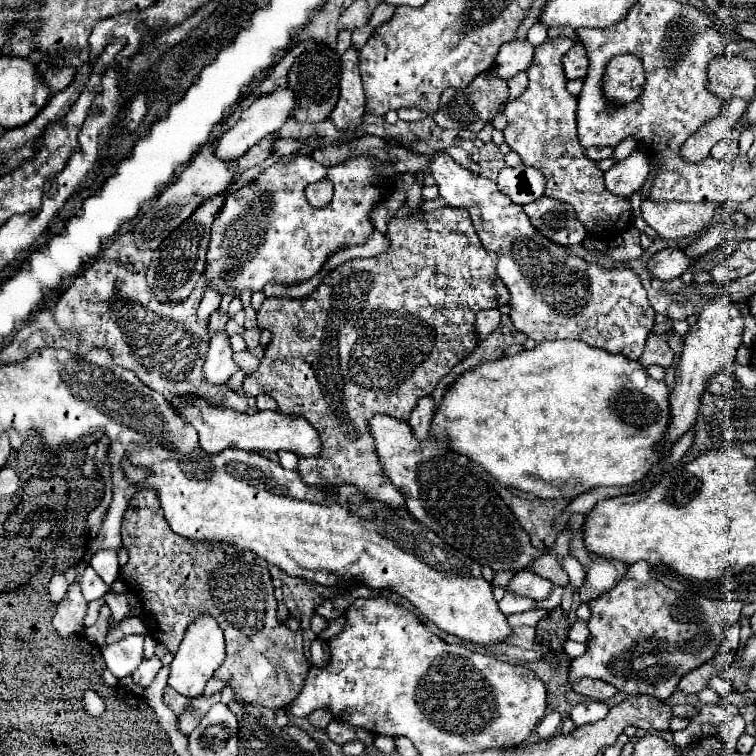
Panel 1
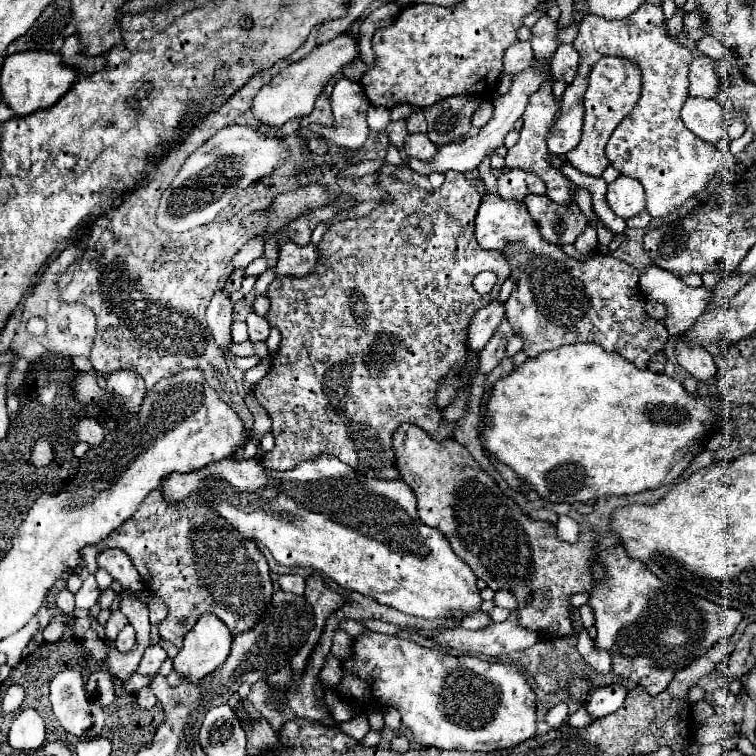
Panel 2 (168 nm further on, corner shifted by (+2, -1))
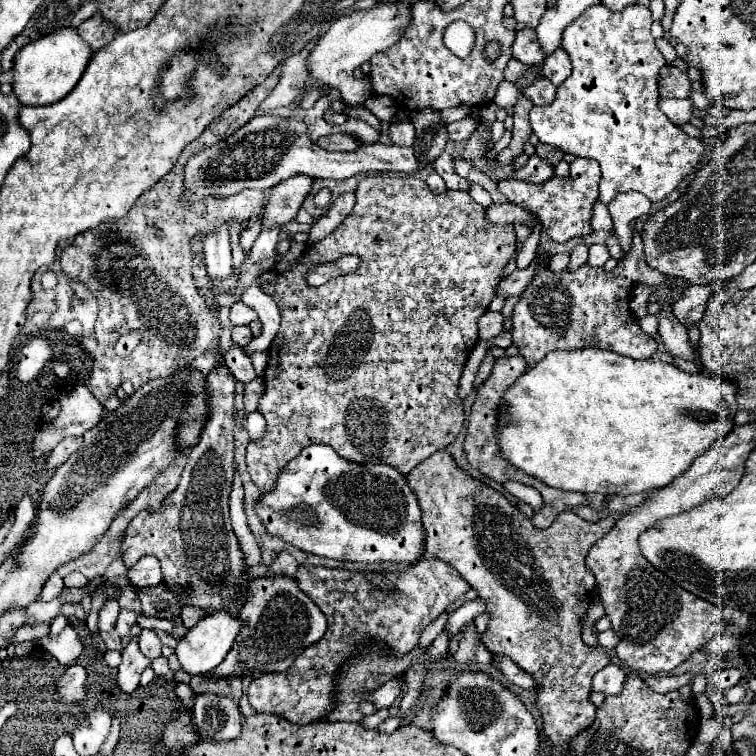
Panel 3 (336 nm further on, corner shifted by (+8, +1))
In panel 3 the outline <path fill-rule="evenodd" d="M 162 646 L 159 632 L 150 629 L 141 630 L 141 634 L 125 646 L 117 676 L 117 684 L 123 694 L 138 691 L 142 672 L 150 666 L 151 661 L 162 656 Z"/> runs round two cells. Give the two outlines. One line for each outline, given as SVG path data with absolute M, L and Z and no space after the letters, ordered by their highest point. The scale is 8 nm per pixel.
M141 630L141 634L138 636L138 646L141 653L151 661L162 656L161 648L163 644L161 643L159 632L156 632L156 630Z
M138 637L131 639L129 644L125 646L120 664L117 676L119 690L123 694L133 694L138 691L142 672L151 664L151 660L141 653Z

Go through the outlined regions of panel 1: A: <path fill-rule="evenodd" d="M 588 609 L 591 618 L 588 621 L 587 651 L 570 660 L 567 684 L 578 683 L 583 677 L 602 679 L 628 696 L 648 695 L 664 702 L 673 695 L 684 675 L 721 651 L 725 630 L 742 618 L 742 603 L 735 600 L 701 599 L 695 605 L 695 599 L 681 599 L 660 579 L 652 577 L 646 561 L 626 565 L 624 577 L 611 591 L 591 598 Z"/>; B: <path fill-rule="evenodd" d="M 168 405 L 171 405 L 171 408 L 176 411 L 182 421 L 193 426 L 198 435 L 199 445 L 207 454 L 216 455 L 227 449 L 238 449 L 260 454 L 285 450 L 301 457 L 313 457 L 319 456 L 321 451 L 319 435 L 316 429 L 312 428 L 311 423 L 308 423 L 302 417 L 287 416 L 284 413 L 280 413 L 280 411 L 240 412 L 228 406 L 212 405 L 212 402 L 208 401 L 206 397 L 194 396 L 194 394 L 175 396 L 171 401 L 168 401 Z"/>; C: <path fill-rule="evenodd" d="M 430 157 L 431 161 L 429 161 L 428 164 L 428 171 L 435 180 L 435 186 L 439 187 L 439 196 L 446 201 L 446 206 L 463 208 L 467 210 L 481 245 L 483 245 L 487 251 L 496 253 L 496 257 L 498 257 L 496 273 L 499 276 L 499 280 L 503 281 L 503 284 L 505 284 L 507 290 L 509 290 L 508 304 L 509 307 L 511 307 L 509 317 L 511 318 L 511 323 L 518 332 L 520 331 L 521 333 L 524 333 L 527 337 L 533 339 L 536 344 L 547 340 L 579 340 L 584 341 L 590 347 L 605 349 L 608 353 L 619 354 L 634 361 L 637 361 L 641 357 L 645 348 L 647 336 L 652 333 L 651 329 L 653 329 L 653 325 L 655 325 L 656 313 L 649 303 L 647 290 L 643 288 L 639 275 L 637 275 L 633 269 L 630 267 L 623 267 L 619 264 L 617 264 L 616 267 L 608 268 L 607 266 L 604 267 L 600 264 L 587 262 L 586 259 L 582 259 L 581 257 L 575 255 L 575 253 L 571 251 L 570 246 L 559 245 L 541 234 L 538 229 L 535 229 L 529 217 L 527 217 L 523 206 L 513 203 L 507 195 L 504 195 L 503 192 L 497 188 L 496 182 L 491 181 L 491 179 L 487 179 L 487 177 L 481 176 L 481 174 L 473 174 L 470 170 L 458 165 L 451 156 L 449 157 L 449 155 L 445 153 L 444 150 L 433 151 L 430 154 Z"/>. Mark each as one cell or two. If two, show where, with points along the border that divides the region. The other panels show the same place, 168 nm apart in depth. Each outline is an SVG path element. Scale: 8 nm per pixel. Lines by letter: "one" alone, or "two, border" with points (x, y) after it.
A: one
B: one
C: one

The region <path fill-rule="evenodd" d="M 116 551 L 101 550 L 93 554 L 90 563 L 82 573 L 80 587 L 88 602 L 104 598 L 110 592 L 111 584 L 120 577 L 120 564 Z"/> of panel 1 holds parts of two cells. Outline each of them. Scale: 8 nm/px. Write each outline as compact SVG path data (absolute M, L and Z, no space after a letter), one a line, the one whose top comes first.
M101 550L93 554L88 566L96 571L100 580L110 585L120 577L120 564L118 562L116 551Z
M91 566L85 568L79 580L83 597L85 597L85 600L88 602L102 599L107 592L110 592L110 585L100 580L99 575L97 575L96 571L94 571Z

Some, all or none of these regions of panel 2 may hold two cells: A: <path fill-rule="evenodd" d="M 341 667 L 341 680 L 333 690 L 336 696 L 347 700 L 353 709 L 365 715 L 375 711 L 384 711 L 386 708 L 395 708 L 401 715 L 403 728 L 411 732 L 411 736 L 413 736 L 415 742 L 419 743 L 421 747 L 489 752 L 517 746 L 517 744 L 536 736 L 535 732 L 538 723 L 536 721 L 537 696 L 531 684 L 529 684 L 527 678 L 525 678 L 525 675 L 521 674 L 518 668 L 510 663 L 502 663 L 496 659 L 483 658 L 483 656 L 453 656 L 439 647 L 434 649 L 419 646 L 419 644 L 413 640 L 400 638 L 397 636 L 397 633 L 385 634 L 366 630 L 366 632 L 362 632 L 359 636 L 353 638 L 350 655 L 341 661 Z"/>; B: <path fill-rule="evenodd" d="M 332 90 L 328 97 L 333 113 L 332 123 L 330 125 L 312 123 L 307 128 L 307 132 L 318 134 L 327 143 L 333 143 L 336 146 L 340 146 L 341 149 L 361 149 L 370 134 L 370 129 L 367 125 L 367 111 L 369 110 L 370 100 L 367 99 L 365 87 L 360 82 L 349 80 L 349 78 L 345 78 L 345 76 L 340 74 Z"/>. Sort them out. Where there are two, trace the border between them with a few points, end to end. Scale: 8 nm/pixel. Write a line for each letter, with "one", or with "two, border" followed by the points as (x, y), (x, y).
A: one
B: one

